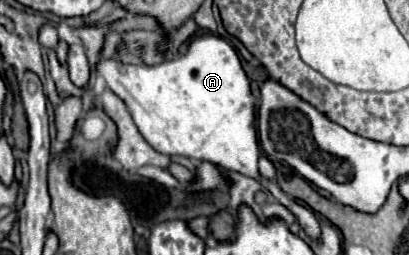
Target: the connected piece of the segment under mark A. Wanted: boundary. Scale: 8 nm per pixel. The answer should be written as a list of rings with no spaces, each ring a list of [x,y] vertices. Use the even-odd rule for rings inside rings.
[[[201,34],[197,36],[187,54],[179,56],[175,60],[167,60],[157,66],[133,66],[133,64],[121,64],[117,60],[105,60],[101,58],[95,64],[95,70],[99,76],[105,78],[107,86],[127,104],[139,132],[143,138],[157,150],[169,156],[187,156],[195,160],[209,160],[217,166],[223,166],[225,170],[239,172],[245,176],[251,176],[263,184],[267,192],[275,196],[279,204],[283,204],[299,222],[299,226],[307,232],[307,236],[317,238],[319,236],[319,220],[313,210],[297,204],[293,198],[289,198],[275,182],[261,178],[257,160],[259,160],[259,144],[257,144],[257,130],[255,130],[255,104],[249,88],[249,78],[245,76],[237,52],[217,34]]]

